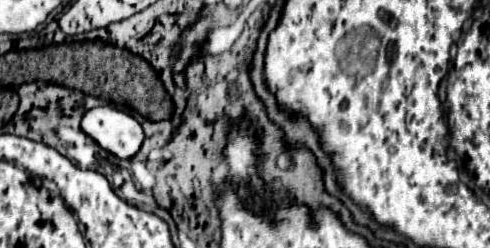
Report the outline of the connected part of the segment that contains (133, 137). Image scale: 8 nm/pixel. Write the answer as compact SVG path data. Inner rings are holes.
M114 107L90 109L82 117L82 131L118 159L132 159L145 139L140 123L130 113Z

